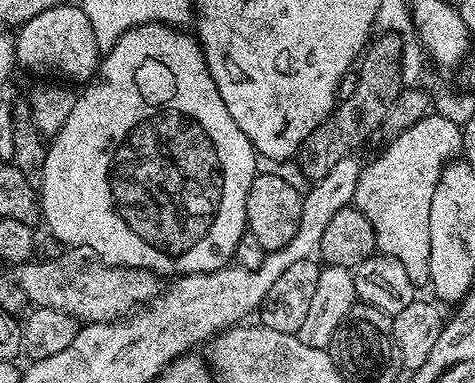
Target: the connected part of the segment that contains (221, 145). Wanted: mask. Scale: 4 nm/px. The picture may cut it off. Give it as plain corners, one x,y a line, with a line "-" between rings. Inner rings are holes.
145,23
133,27
119,37
116,45
101,56
97,74
87,82
75,98
72,113
64,121
64,125
49,140
44,161
44,173
40,188
40,215
47,223
49,234
54,235
64,245
73,245
85,249
100,257
101,262
112,267
139,267
152,271
159,277
177,277
192,273
208,273
219,271
233,260
236,245
240,245
240,237
247,234
246,202
248,189
252,185
256,172
259,170
259,156
254,147
244,137
240,125
232,121
232,113
220,101
216,81
206,68
206,58
202,52
202,44
193,34
185,35
182,29
165,23

